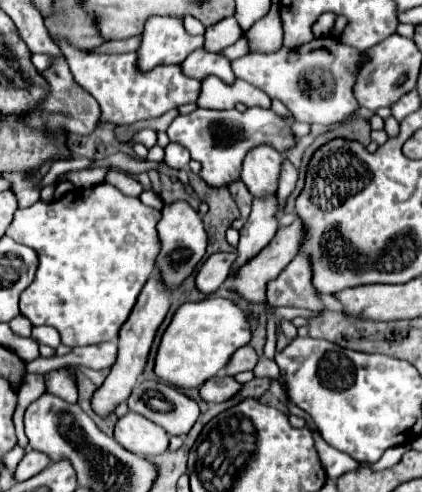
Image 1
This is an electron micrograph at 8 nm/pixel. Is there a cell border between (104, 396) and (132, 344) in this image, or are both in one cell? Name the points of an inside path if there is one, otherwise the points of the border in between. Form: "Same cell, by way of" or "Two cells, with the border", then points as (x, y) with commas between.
Same cell, by way of (122, 371)

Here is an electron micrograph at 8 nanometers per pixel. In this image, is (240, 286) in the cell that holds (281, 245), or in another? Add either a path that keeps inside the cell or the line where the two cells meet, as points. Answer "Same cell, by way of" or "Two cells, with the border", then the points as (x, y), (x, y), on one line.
Same cell, by way of (258, 265)

